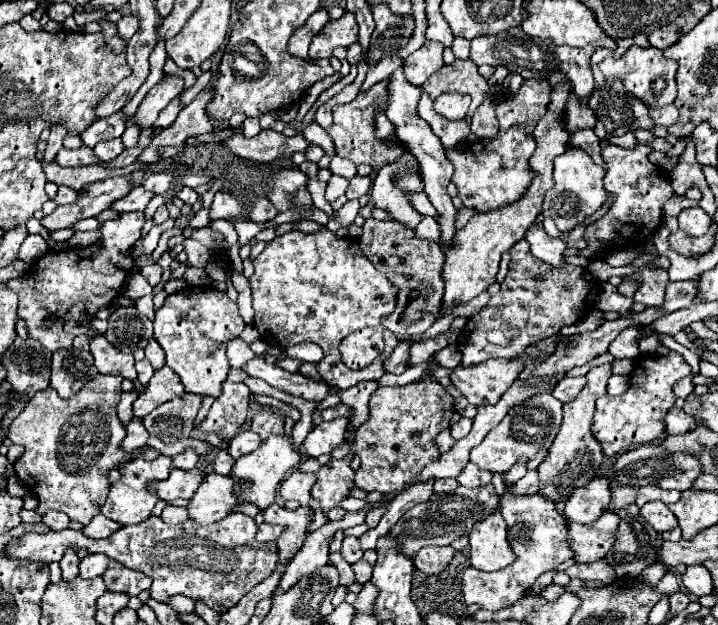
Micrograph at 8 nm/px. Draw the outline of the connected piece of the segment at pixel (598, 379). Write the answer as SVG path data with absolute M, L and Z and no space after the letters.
M602 364L592 368L586 378L588 384L584 386L584 390L576 396L574 402L564 404L564 420L560 426L560 432L550 448L550 454L546 456L546 460L540 464L538 468L538 476L540 476L540 494L552 502L558 502L560 498L570 498L570 494L578 488L588 484L592 478L596 478L602 470L604 464L604 454L600 444L596 442L596 438L592 436L592 418L594 418L594 402L606 394L606 382L610 378L610 364Z

